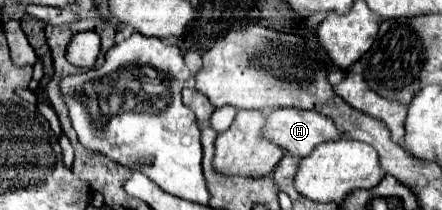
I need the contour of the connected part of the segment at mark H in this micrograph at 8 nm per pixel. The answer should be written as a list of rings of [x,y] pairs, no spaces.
[[[282,108],[282,110],[270,110],[266,116],[266,126],[264,126],[264,138],[268,138],[270,142],[276,142],[278,146],[282,146],[284,150],[288,150],[290,154],[304,158],[308,156],[318,144],[322,142],[334,142],[344,138],[344,132],[338,130],[338,126],[326,118],[320,112],[314,110],[300,110],[300,108]]]

